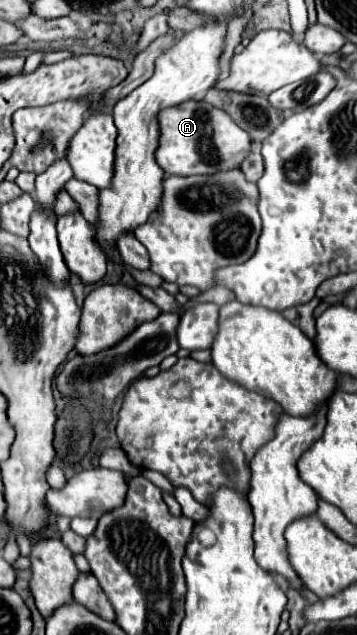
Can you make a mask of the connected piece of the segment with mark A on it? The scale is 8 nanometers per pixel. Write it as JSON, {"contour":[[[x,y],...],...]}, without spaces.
{"contour":[[[186,101],[174,107],[162,109],[158,113],[158,129],[160,129],[160,139],[156,149],[156,161],[168,175],[212,175],[218,171],[236,169],[250,153],[248,133],[244,133],[244,129],[240,129],[228,117],[228,113],[224,113],[222,109],[210,107],[210,103],[206,101]]]}

